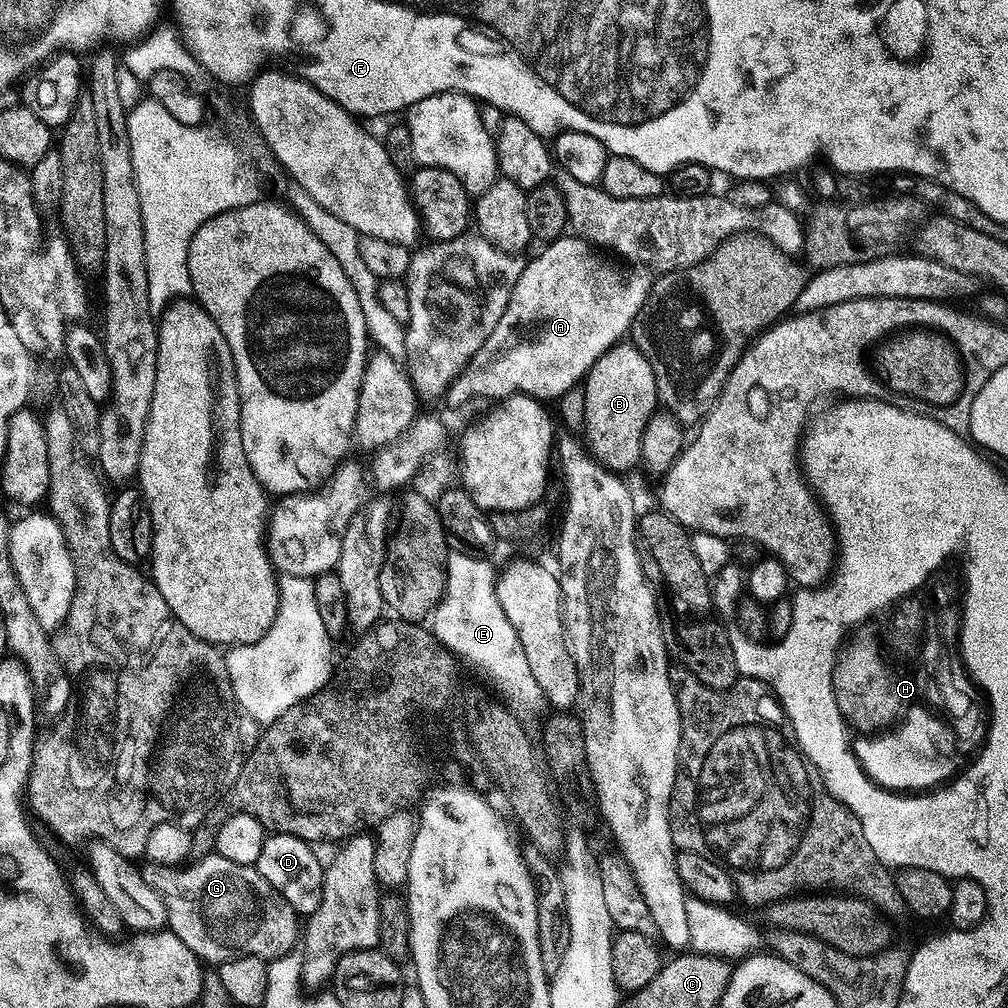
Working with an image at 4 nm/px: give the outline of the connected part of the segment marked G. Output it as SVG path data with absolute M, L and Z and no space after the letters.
M219 854L199 857L192 863L174 868L149 863L143 873L148 885L164 899L170 931L182 938L182 942L186 942L189 950L205 965L219 966L243 956L257 956L271 962L287 955L295 942L297 945L302 930L297 912L292 909L290 902L286 902L286 898L282 898L282 894L274 890L274 886L270 886L270 882L266 882L266 878L262 878L262 874L258 874L255 866L239 864Z

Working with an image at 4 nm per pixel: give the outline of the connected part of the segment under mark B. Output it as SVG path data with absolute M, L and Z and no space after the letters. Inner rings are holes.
M617 342L594 362L582 381L586 416L583 435L593 456L605 468L632 468L640 460L642 430L657 411L656 375L646 358L631 342ZM588 435L588 440L587 436Z

